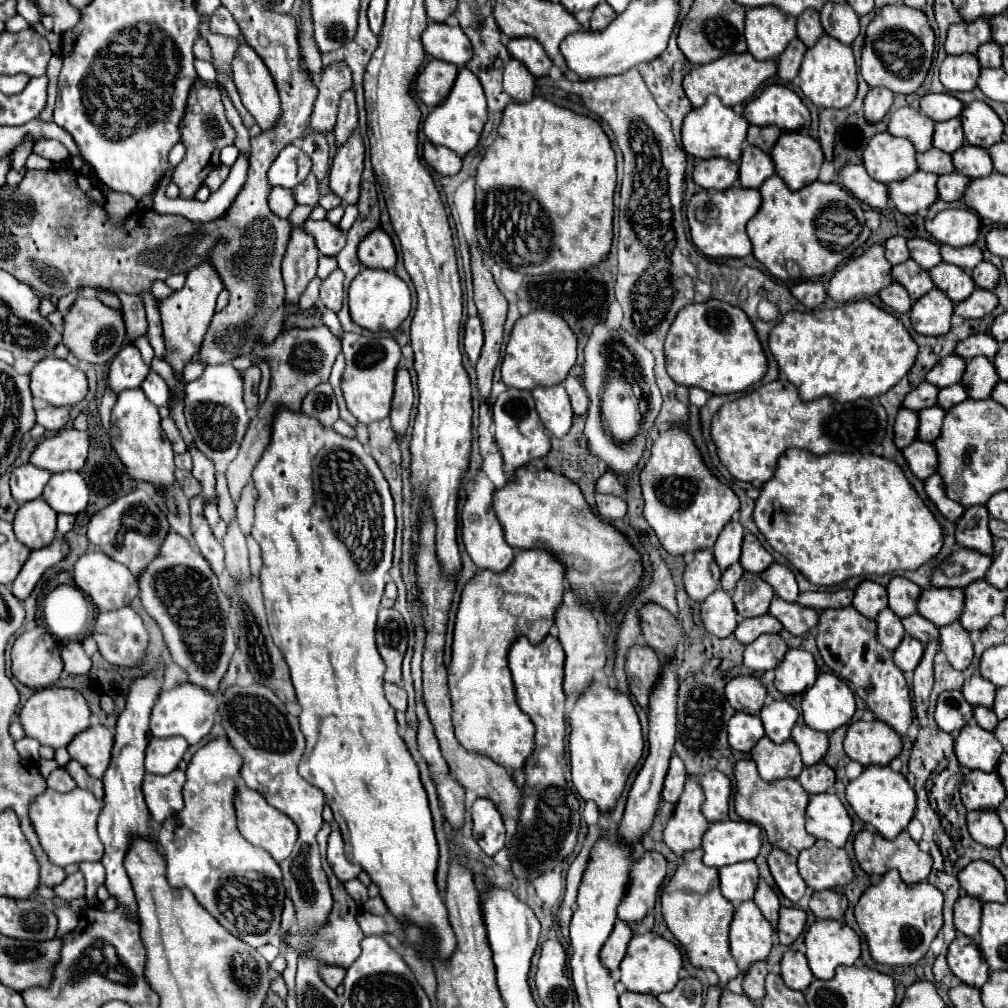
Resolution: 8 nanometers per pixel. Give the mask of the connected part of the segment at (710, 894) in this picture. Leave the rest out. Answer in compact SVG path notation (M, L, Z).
M701 848L683 854L683 862L677 866L673 878L661 892L663 918L679 944L685 948L691 964L701 968L713 968L719 976L719 982L725 986L731 978L739 974L735 958L729 950L729 926L735 906L719 890L717 868L707 868L701 856Z

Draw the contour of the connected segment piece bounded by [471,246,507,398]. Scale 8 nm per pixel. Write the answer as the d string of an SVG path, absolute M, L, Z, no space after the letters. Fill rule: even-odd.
M471 246L471 272L473 272L473 290L475 290L475 306L479 310L479 318L483 324L483 334L485 334L485 346L481 352L481 358L477 362L477 388L479 394L483 398L489 398L491 392L491 380L493 380L493 370L499 362L499 350L501 350L501 342L503 342L503 324L507 318L507 300L505 296L499 292L491 270L485 266L483 256L479 252L477 246Z

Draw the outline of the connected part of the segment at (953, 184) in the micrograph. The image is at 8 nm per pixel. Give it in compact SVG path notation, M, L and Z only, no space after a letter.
M953 172L953 174L945 174L945 176L939 176L939 182L937 182L937 188L939 188L939 198L945 200L945 202L953 202L953 200L961 200L967 186L969 186L971 178L959 174L959 172Z

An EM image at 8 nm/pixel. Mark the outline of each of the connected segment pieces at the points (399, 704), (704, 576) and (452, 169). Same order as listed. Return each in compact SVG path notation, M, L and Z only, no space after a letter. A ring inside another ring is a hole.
M385 684L385 696L387 696L389 704L395 710L403 712L407 708L407 692L405 692L405 688L401 688L397 684Z
M709 550L695 552L693 564L687 564L683 574L685 590L689 598L697 602L703 602L711 592L719 588L719 578L721 578L721 568L717 566Z
M425 142L423 146L423 158L427 164L439 174L439 176L455 176L463 168L463 158L451 152L445 146L435 146L431 142Z

